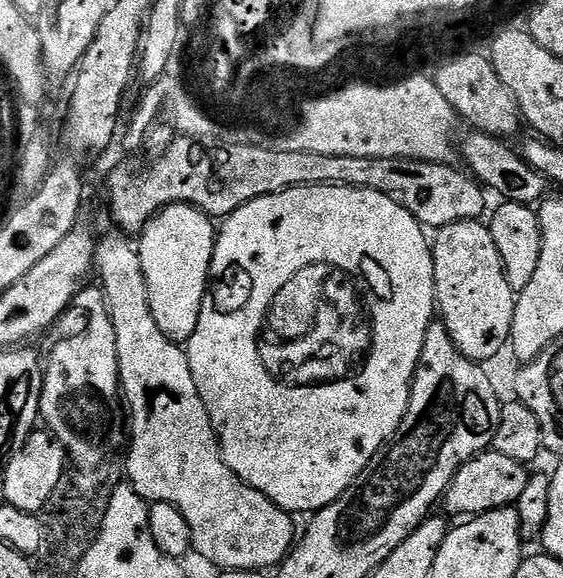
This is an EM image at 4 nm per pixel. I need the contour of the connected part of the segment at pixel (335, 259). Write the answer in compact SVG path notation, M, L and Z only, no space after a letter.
M297 185L279 193L264 195L260 199L252 199L244 207L240 207L235 213L230 214L221 222L220 228L217 230L214 254L210 264L210 283L206 286L206 298L203 299L200 307L200 319L196 323L196 331L192 331L190 340L184 345L186 358L192 367L192 379L196 379L196 391L200 391L200 399L208 411L211 423L214 424L214 431L218 434L218 443L222 447L222 457L228 463L228 467L232 467L234 474L244 483L248 483L253 489L260 491L268 499L272 499L272 503L276 503L284 512L291 515L299 515L298 513L313 515L318 510L331 505L336 499L340 499L340 495L344 495L344 491L348 491L348 487L352 487L352 483L364 471L364 467L368 467L370 460L386 446L400 427L400 423L408 411L410 384L414 382L414 373L418 369L420 355L424 351L424 339L428 335L428 327L435 317L434 251L428 240L427 230L403 205L396 204L388 195L384 195L380 191L357 189L347 185Z

